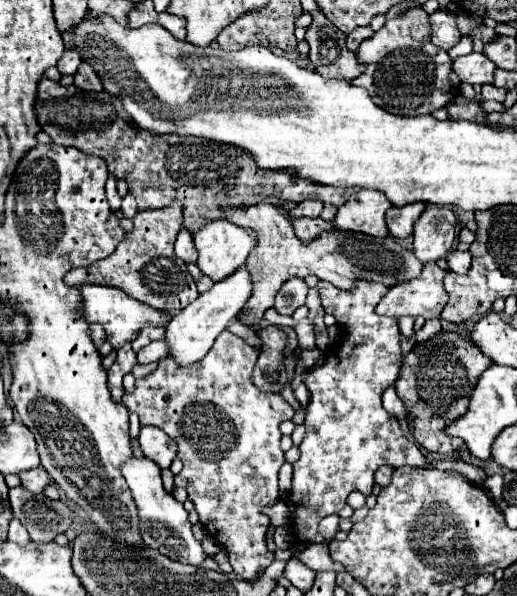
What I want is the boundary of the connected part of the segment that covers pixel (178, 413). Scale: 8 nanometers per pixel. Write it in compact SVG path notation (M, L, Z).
M224 330L200 362L180 368L172 358L162 358L158 368L144 378L136 378L134 392L124 394L122 398L122 404L138 414L142 426L156 426L178 444L178 458L184 462L184 468L174 484L188 490L188 498L194 502L206 534L224 544L233 571L243 579L256 577L258 568L266 568L274 562L274 554L266 548L270 518L262 510L278 502L278 470L284 464L284 452L280 448L282 432L278 426L294 416L292 406L282 396L264 394L252 384L256 360L258 350L248 346L236 334Z

